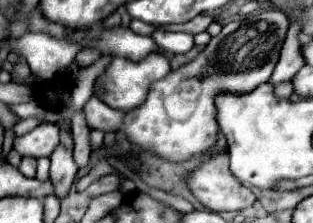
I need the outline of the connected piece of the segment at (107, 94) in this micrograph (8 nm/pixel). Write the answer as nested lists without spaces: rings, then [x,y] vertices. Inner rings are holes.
[[[148,55],[144,61],[140,63],[132,63],[128,59],[112,59],[104,73],[96,79],[94,83],[94,95],[100,97],[100,101],[108,103],[108,107],[118,109],[118,111],[132,111],[132,107],[138,107],[140,103],[144,103],[150,87],[154,81],[162,79],[164,75],[170,73],[170,63],[164,55]]]

